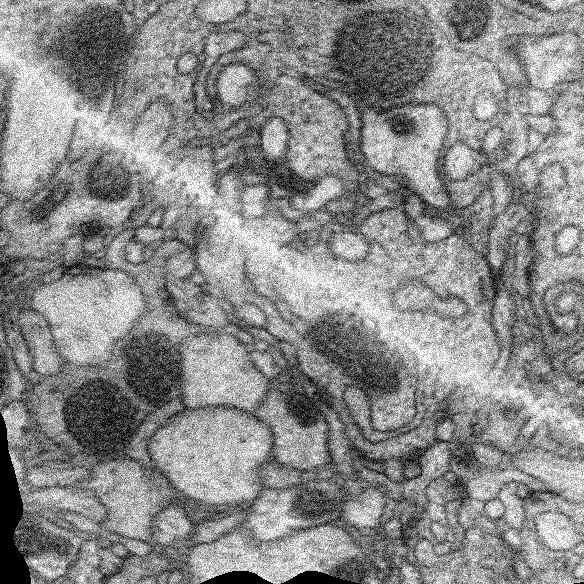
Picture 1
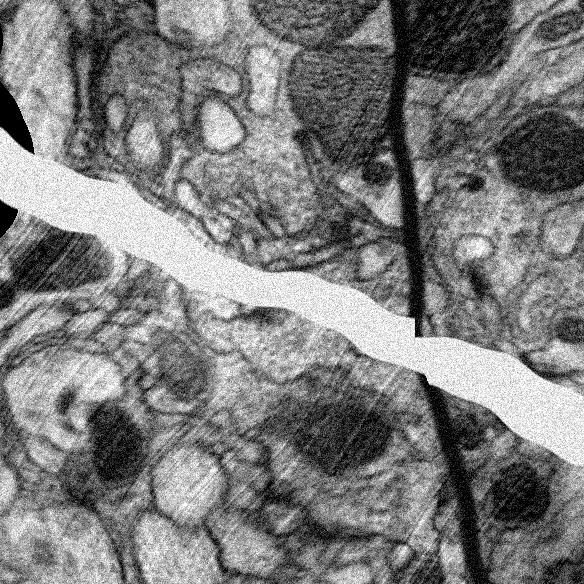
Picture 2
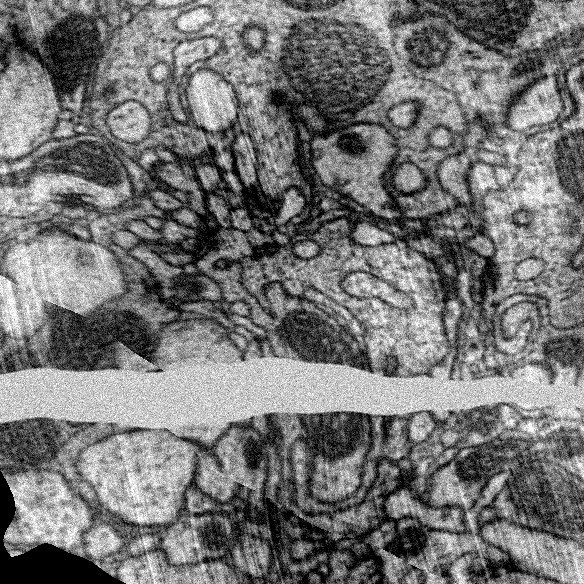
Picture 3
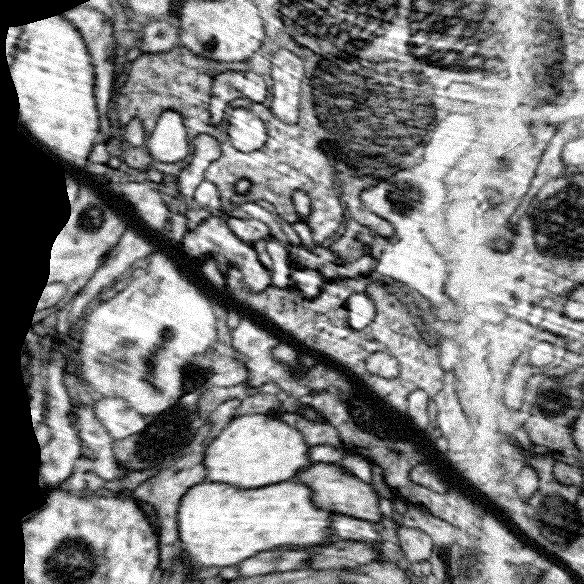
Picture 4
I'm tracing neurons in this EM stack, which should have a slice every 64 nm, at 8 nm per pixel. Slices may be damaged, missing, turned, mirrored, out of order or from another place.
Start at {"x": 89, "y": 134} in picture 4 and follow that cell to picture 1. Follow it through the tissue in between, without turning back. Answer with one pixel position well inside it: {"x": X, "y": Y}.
{"x": 34, "y": 146}

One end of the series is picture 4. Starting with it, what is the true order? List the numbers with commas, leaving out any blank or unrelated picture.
4, 2, 3, 1

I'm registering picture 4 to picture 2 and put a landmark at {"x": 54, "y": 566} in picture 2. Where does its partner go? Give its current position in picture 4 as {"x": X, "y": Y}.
{"x": 86, "y": 573}

